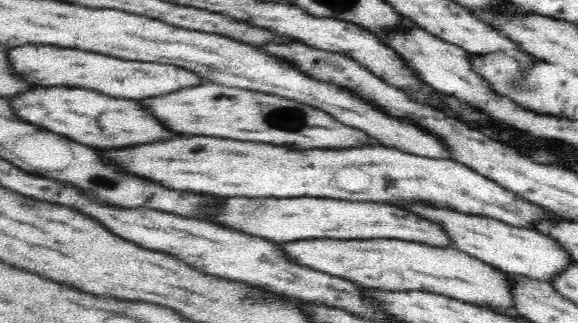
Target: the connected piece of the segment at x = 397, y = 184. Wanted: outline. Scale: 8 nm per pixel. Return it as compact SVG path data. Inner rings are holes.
M191 137L191 139L175 139L175 141L167 141L167 143L153 143L153 145L145 145L145 147L135 147L135 149L123 149L113 153L113 157L117 163L125 165L127 171L137 173L141 177L151 177L157 179L161 185L169 187L169 189L179 189L179 191L193 191L193 193L211 193L211 195L221 195L221 197L247 197L247 199L261 199L261 197L275 197L275 199L287 199L287 197L327 197L327 199L337 199L337 201L379 201L385 205L395 205L395 207L405 208L407 205L427 205L427 207L436 207L437 209L448 209L463 215L474 215L475 217L486 217L495 221L502 221L511 227L517 229L533 229L541 223L541 221L559 221L560 217L545 209L541 205L537 205L525 198L518 196L515 192L503 188L499 183L477 173L474 169L468 168L465 164L453 161L451 159L431 159L427 157L419 157L410 153L403 153L397 149L385 149L385 147L361 147L361 149L341 149L341 151L321 151L321 149L313 149L313 151L291 151L291 149L283 149L283 147L273 147L273 145L255 145L255 143L247 143L247 141L227 141L227 139L215 139L215 137Z

